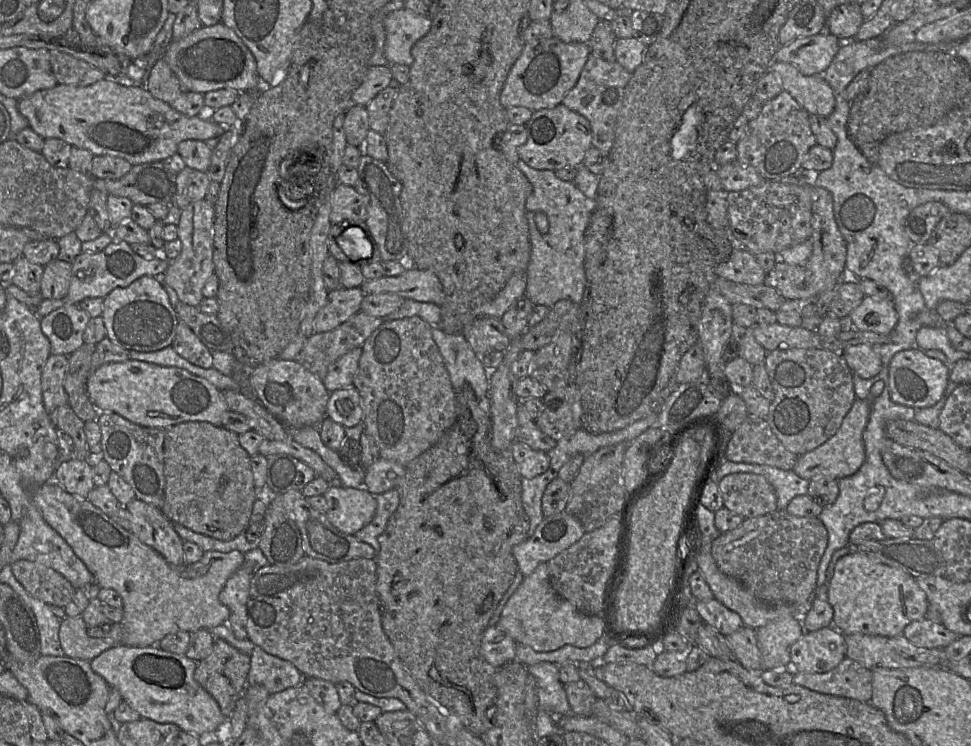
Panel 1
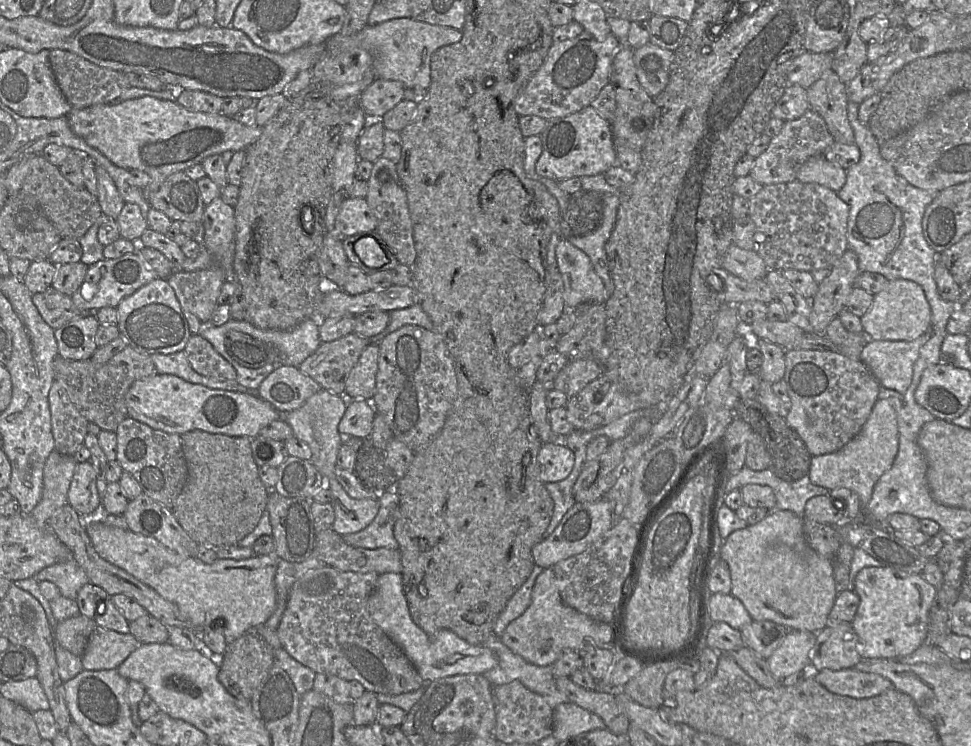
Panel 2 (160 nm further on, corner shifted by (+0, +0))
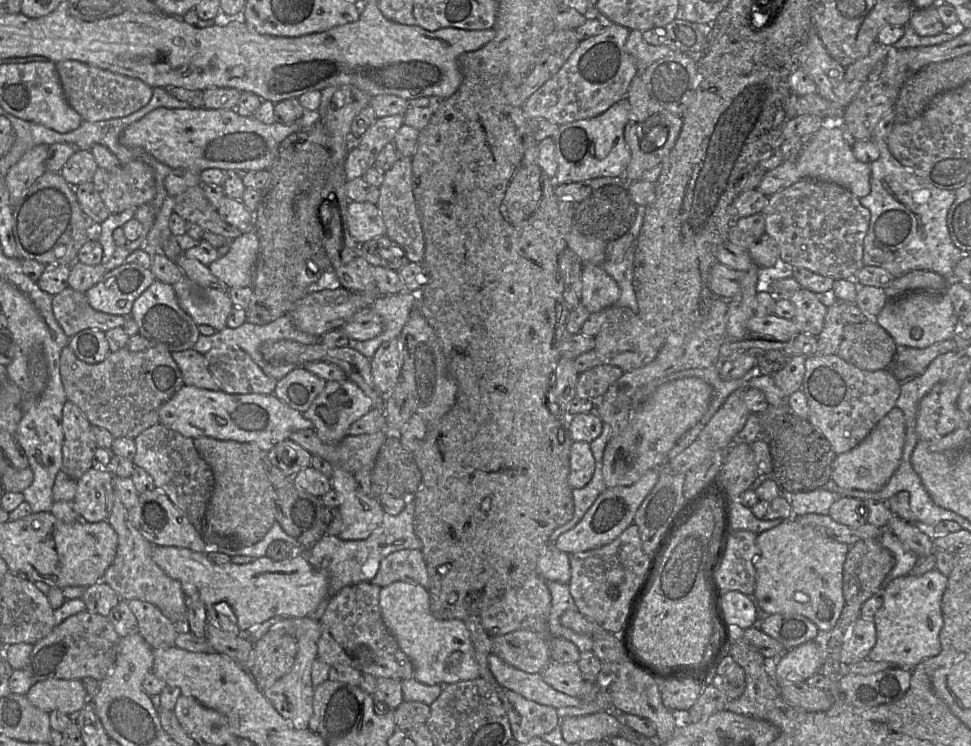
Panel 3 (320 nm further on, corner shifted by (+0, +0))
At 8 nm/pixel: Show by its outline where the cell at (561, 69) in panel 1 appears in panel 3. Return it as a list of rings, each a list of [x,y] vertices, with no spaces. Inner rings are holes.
[[[598,15],[597,19],[605,26],[603,31],[598,35],[582,40],[559,71],[527,99],[521,107],[527,118],[544,118],[558,125],[563,125],[596,117],[625,99],[631,81],[638,74],[634,58],[626,50],[630,30],[610,22],[603,15]]]

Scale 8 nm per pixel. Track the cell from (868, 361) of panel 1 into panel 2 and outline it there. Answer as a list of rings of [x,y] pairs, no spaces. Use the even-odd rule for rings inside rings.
[[[929,331],[913,341],[870,340],[860,361],[882,387],[905,393],[910,386],[920,348],[929,339]]]

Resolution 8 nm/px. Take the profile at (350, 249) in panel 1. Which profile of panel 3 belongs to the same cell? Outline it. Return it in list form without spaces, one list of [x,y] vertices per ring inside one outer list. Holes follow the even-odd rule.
[[[385,235],[359,244],[358,255],[374,267],[385,267],[395,271],[409,262],[403,249]]]

